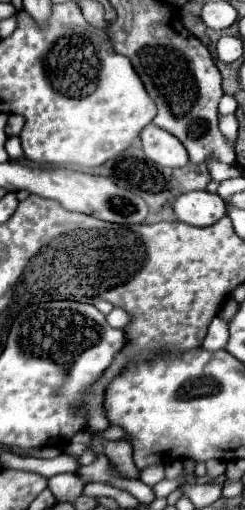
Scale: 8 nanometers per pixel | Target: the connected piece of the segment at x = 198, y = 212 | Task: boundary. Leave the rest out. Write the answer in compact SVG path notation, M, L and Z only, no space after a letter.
M187 192L175 200L177 220L191 226L209 226L225 216L225 202L211 192Z

